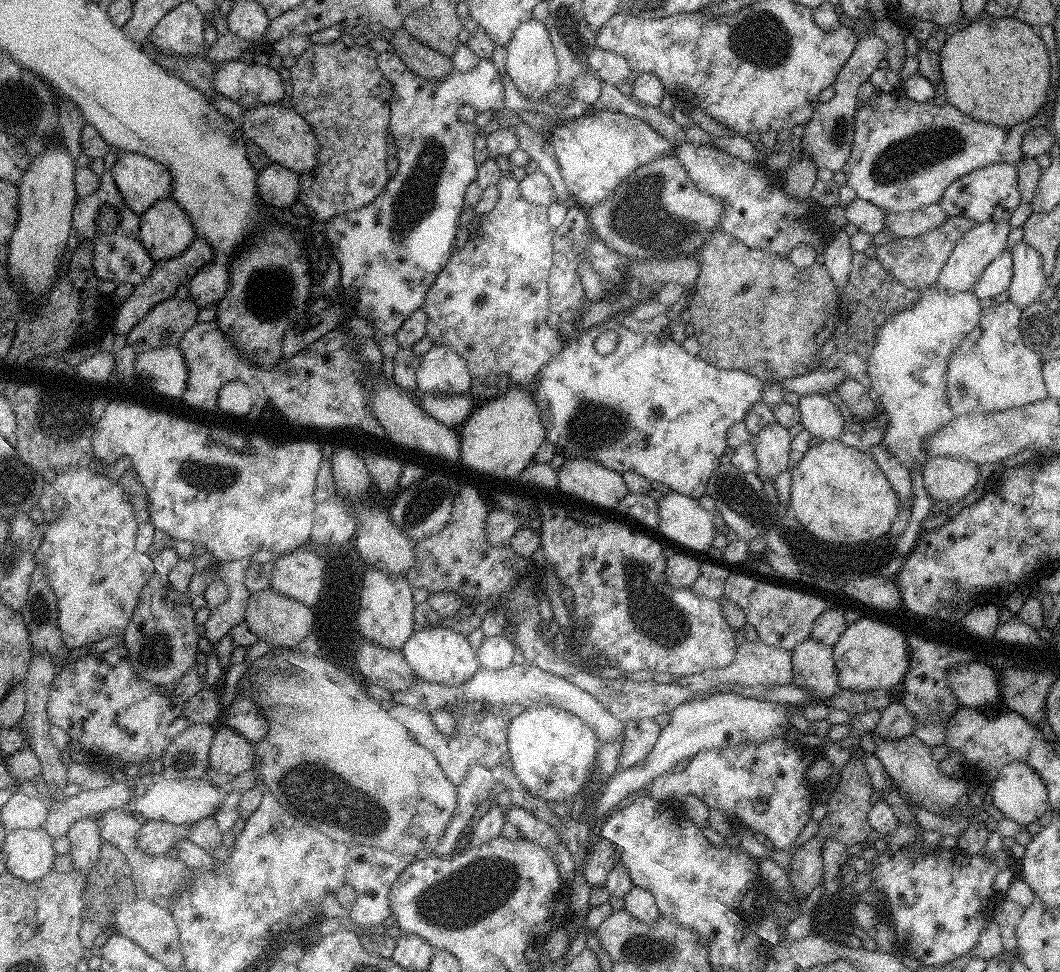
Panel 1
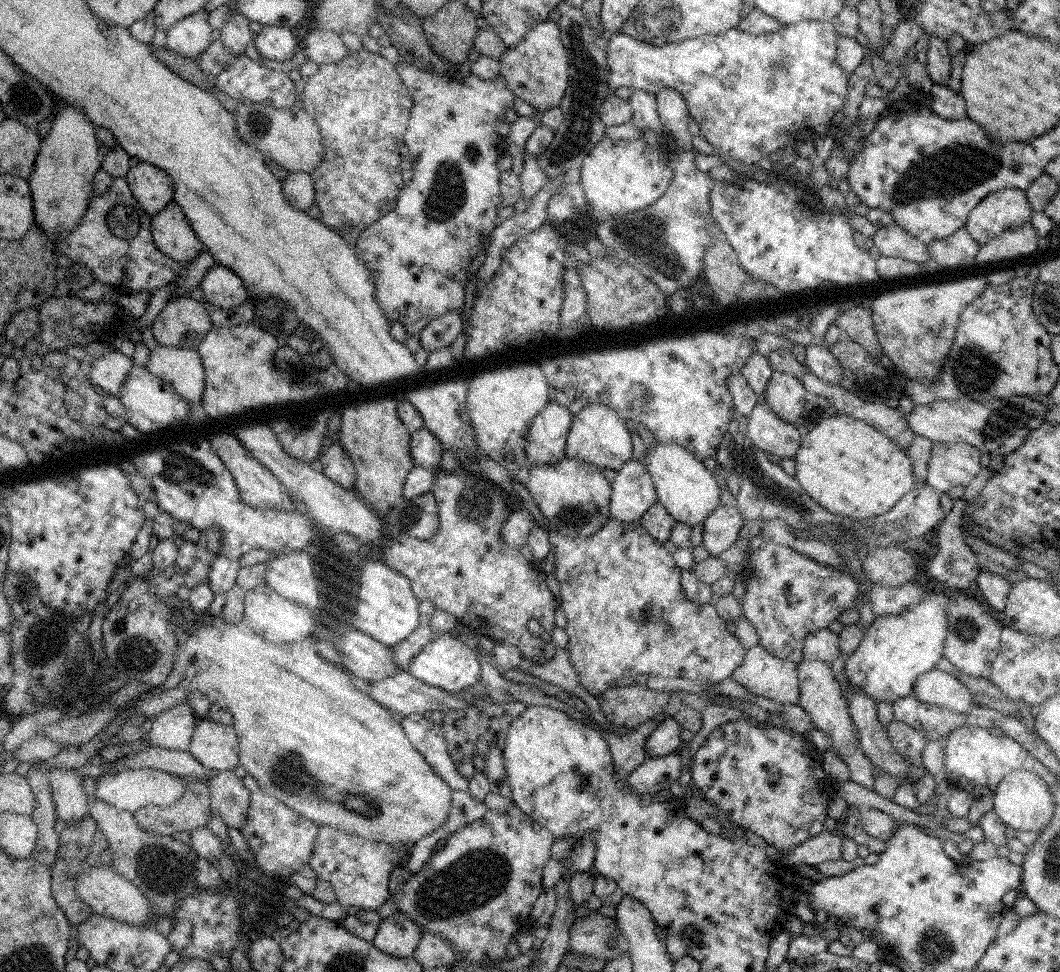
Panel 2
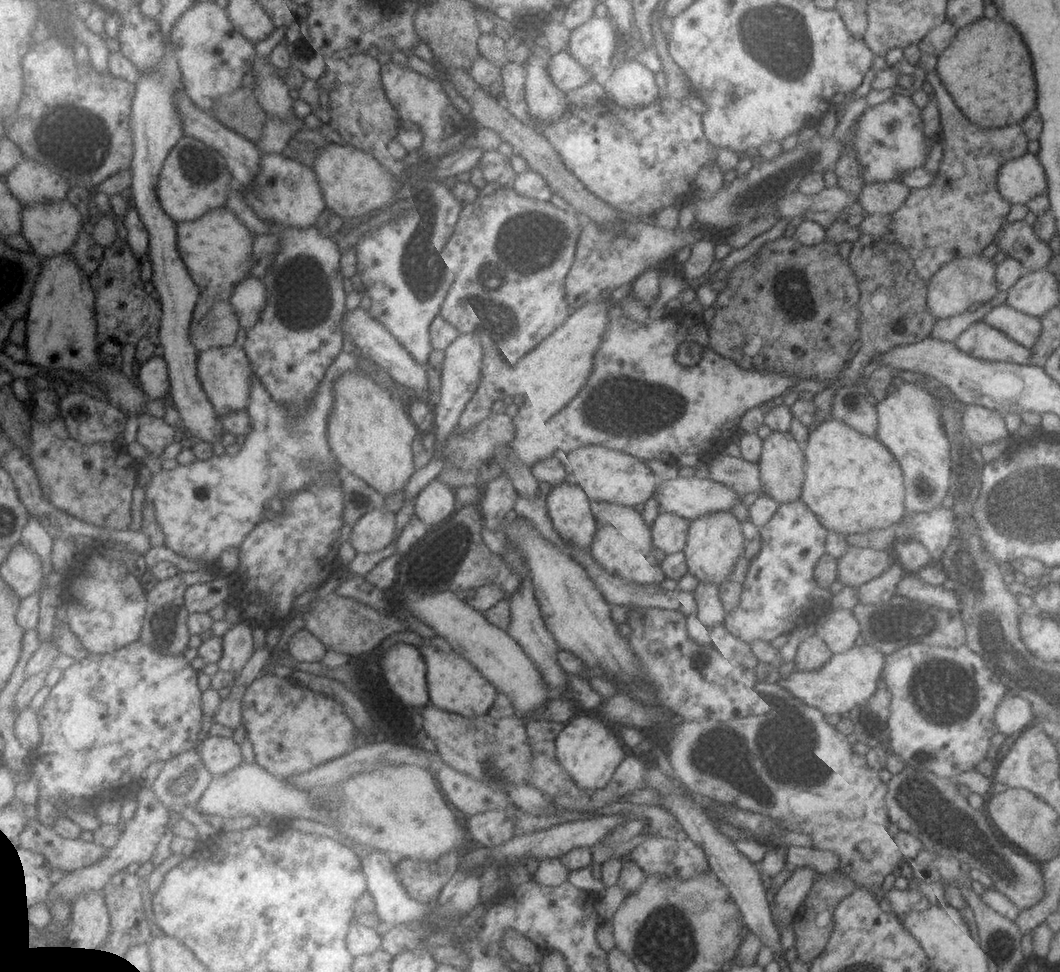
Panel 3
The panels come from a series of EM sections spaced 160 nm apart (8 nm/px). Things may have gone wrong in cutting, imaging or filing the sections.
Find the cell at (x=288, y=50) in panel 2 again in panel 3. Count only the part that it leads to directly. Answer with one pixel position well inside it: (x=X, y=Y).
(x=250, y=18)

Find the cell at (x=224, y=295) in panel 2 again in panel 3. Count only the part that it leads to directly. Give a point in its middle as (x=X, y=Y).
(x=250, y=297)

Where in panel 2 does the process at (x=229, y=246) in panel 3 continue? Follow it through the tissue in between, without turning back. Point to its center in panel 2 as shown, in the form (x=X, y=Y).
(x=173, y=232)

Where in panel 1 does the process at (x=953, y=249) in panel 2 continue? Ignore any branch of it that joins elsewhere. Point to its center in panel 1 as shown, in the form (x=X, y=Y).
(x=905, y=225)

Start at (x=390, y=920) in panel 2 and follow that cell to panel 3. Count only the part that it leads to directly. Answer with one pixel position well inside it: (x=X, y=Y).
(x=417, y=969)

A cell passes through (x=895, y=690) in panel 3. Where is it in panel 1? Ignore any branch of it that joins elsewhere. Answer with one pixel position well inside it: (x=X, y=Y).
(x=934, y=652)

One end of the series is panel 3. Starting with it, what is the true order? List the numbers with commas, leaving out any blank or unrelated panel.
3, 1, 2

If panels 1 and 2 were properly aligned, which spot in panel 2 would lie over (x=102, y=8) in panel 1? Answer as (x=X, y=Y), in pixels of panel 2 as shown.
(x=117, y=16)

